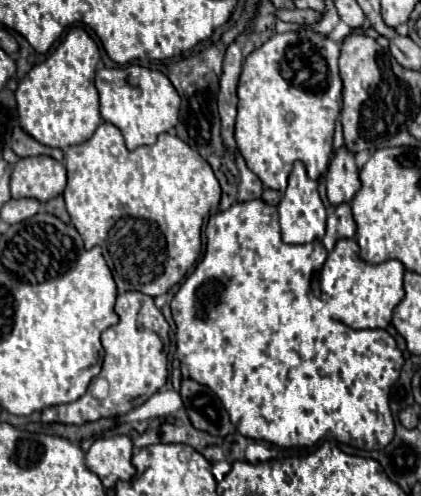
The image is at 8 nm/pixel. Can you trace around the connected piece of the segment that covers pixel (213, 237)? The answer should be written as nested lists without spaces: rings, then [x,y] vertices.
[[[261,199],[247,201],[247,203],[235,203],[227,211],[221,211],[213,215],[205,229],[207,237],[207,249],[203,259],[197,263],[195,271],[183,281],[177,295],[171,301],[173,319],[177,323],[177,357],[181,361],[181,373],[185,379],[193,379],[205,387],[209,387],[227,409],[231,423],[237,427],[237,431],[243,437],[257,439],[257,441],[269,441],[277,447],[313,447],[319,439],[331,437],[339,443],[355,445],[363,451],[373,451],[385,447],[393,439],[393,417],[389,411],[389,391],[391,385],[399,379],[401,367],[403,367],[403,353],[397,349],[395,339],[383,331],[383,329],[365,329],[357,331],[347,325],[343,325],[337,319],[327,319],[321,315],[321,299],[317,291],[311,287],[313,275],[321,271],[321,263],[327,259],[327,251],[321,241],[313,241],[307,245],[287,245],[281,241],[279,233],[279,217],[277,209],[263,203]]]

